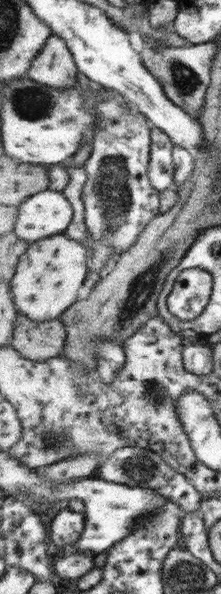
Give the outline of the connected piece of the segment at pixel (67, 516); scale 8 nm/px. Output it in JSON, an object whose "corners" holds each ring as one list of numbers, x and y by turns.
{"corners":[[66,507,54,517,50,525,54,545,62,551,68,551,68,546,76,546,80,541,87,526,87,516]]}

